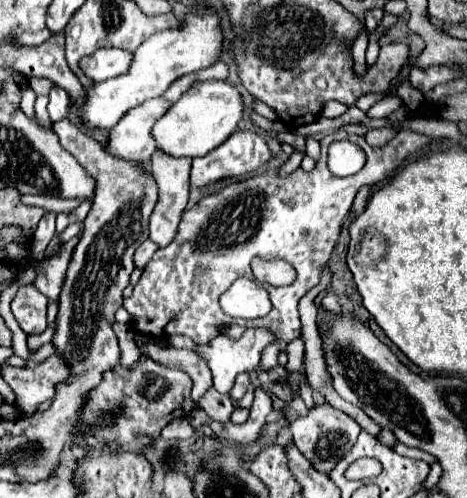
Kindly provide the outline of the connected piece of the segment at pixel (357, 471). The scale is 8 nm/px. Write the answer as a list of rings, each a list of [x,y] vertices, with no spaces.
[[[359,458],[347,468],[345,477],[348,480],[364,480],[379,476],[379,474],[381,474],[381,462],[373,458]]]

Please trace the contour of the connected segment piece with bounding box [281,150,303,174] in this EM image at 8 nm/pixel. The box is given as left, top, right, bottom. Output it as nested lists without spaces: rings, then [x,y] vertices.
[[[295,150],[295,152],[289,156],[289,160],[287,160],[287,162],[281,166],[281,174],[289,174],[289,172],[293,172],[295,168],[299,168],[301,160],[303,160],[303,152]]]

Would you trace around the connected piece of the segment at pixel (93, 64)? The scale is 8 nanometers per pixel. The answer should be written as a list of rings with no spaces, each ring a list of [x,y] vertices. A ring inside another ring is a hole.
[[[103,48],[79,60],[79,68],[93,82],[103,82],[115,74],[123,74],[131,62],[131,52],[119,48]]]

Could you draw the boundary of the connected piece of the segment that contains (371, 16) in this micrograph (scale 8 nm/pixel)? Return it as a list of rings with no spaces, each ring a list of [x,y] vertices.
[[[379,8],[367,10],[367,12],[365,12],[365,24],[367,24],[367,30],[369,30],[369,32],[375,30],[375,28],[379,26],[381,18],[383,18],[383,10],[379,10]]]

